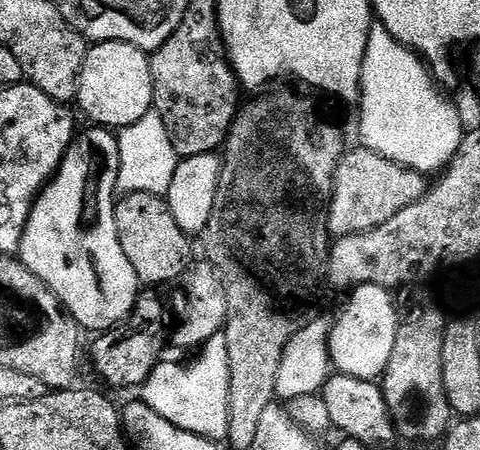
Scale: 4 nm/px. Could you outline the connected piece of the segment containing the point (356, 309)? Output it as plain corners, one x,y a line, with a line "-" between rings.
362,285
353,289
352,294
358,298
352,299
340,318
335,319
330,333
328,348
331,365
337,373
354,376
356,379
364,381
375,381
383,375
393,356
400,315
398,316
394,306
393,293
387,288
378,285

